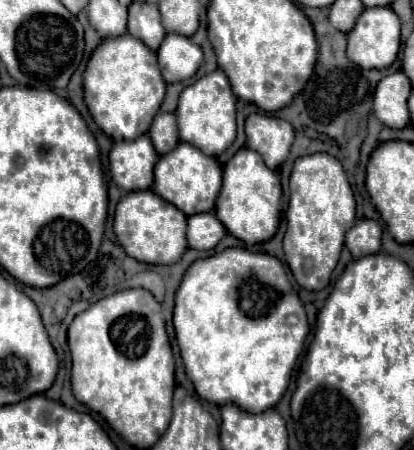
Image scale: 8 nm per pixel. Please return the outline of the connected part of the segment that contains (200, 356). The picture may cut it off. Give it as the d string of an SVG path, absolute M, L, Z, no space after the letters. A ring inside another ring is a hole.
M227 248L227 250L223 250L223 252L215 254L215 256L209 256L205 260L197 260L197 262L193 262L189 266L189 270L185 272L185 276L181 280L181 286L177 288L177 294L175 294L173 326L175 326L175 336L177 336L179 350L181 350L181 358L183 358L183 364L185 364L185 372L191 378L197 394L203 400L219 404L219 406L229 404L229 402L243 404L243 408L251 408L251 412L263 412L263 408L273 408L281 400L281 396L285 394L285 390L289 386L289 378L291 378L291 370L295 366L295 360L301 354L305 336L309 332L309 322L307 322L305 308L303 308L299 296L293 292L291 282L287 280L283 264L275 256L255 254L255 252L249 252L245 248Z

